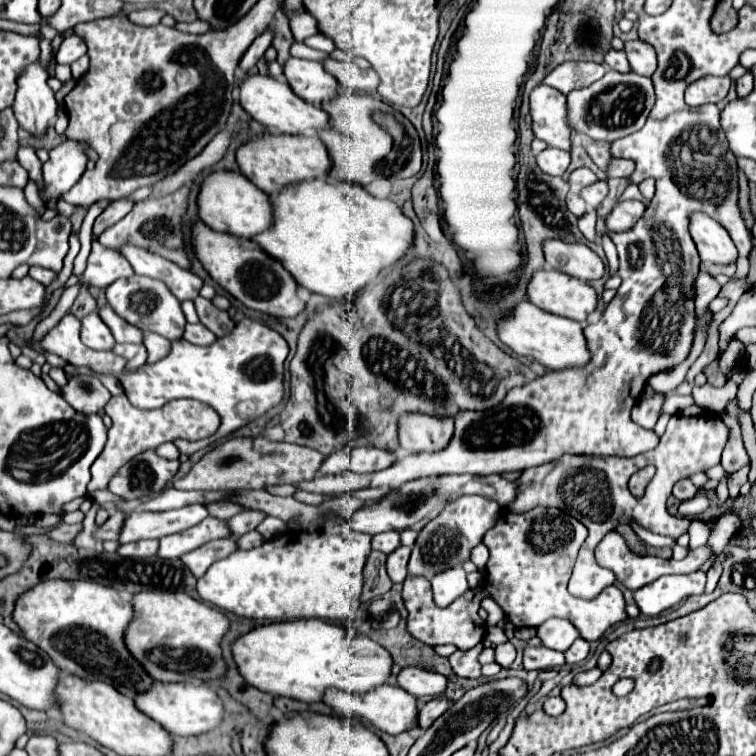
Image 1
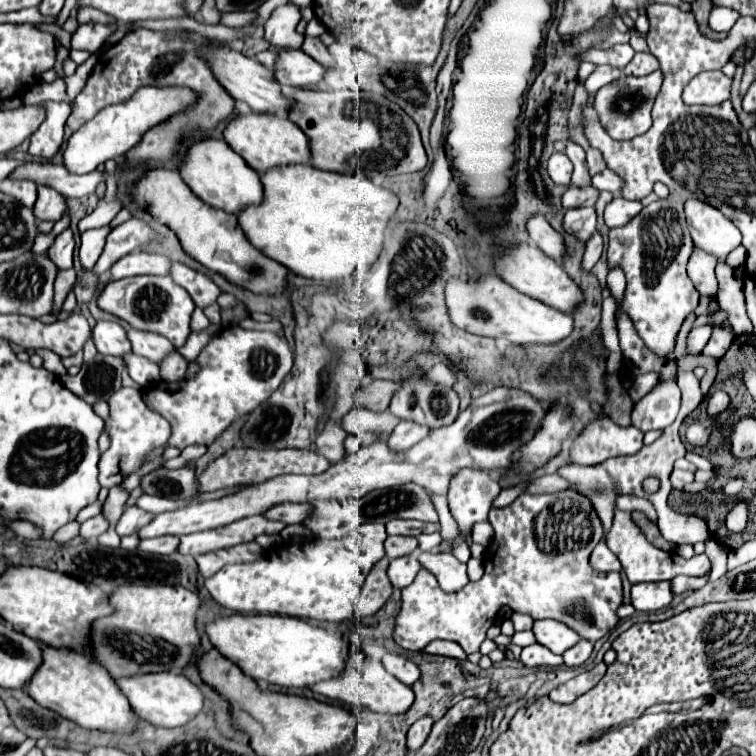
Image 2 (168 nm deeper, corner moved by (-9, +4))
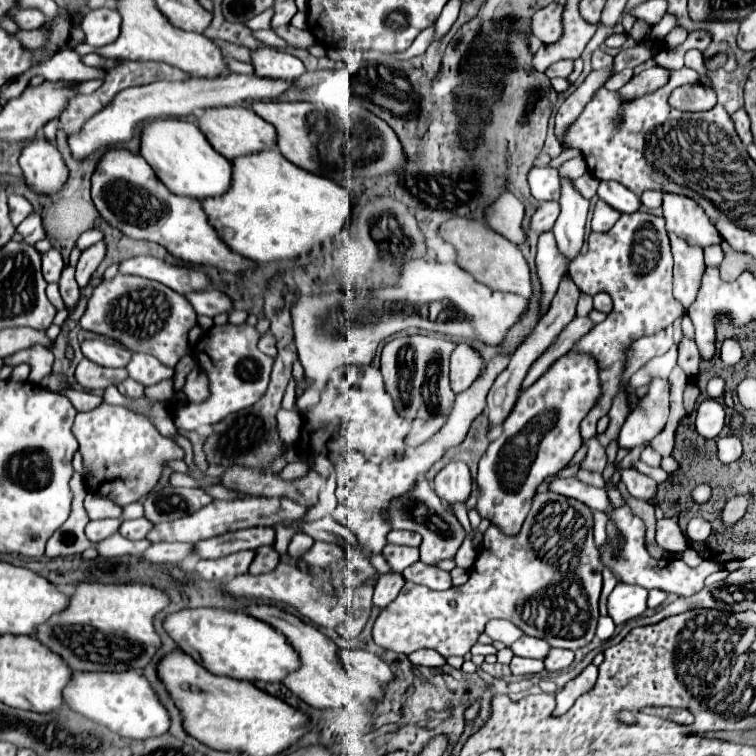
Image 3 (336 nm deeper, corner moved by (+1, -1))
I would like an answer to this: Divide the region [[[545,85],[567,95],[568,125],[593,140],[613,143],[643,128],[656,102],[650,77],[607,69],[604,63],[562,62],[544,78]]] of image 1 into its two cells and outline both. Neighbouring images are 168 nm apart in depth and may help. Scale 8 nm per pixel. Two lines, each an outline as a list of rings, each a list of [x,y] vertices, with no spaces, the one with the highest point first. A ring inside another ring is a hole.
[[[579,61],[562,62],[544,78],[545,85],[568,95],[572,90],[586,88],[597,82],[607,71],[604,63]]]
[[[607,69],[604,76],[591,86],[572,90],[567,95],[568,125],[593,140],[613,143],[641,130],[655,102],[656,94],[650,77]]]

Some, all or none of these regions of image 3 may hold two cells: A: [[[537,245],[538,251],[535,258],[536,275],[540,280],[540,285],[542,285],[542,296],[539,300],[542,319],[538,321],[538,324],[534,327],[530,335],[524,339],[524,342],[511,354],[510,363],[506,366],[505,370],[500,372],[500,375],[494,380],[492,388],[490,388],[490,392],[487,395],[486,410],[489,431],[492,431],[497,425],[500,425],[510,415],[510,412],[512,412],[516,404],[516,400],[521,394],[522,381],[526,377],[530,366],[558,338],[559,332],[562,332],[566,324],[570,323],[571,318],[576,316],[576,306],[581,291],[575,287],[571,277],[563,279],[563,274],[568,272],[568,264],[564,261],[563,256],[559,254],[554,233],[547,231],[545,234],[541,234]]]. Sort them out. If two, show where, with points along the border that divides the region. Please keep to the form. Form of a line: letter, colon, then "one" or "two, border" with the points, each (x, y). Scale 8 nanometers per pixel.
A: two, border (562, 278), (553, 297), (543, 316)

